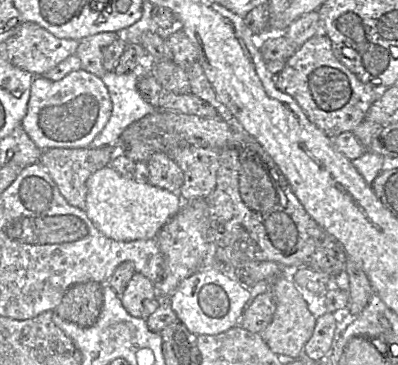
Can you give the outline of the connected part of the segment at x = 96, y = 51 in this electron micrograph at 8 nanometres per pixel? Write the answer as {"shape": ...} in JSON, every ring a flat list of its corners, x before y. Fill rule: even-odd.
{"shape":[[103,32,80,40,76,55,80,58,81,69,103,77,107,72,103,66,104,49,119,37,120,33]]}

